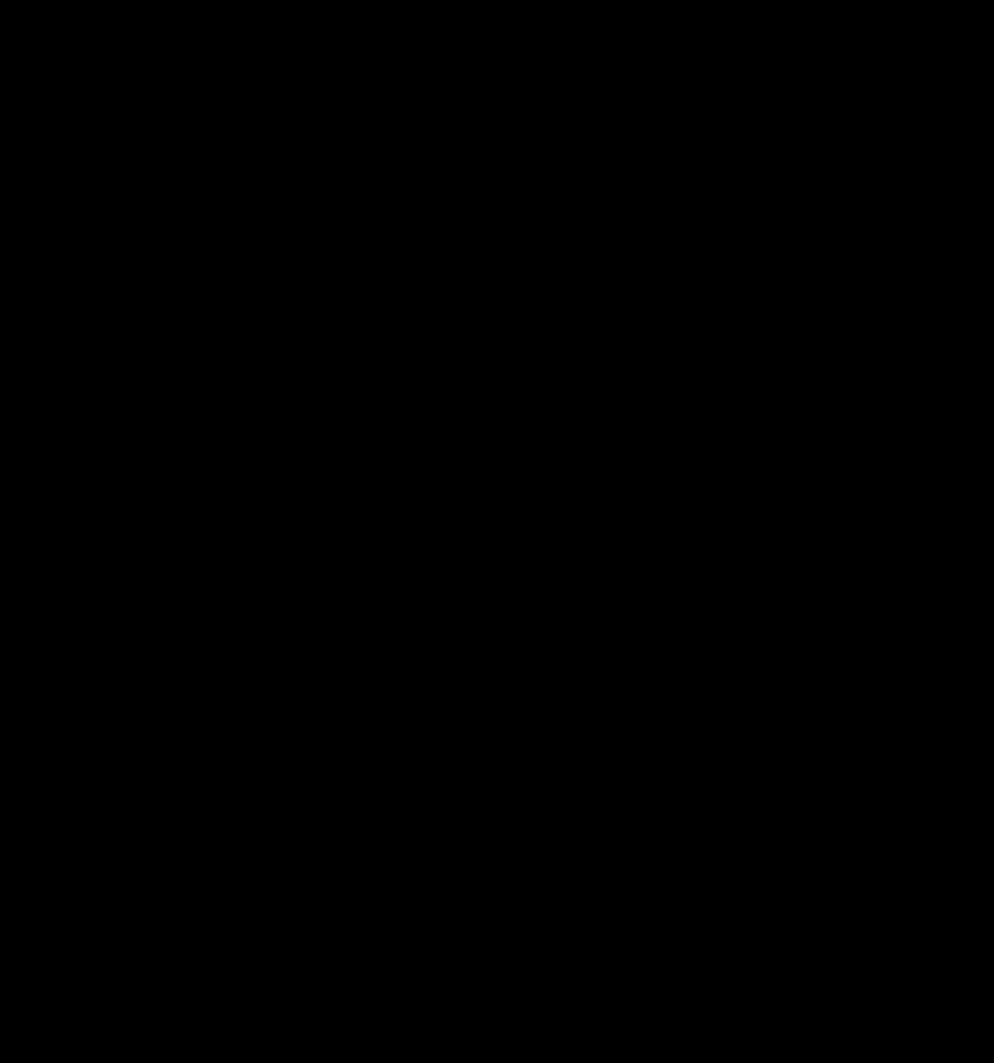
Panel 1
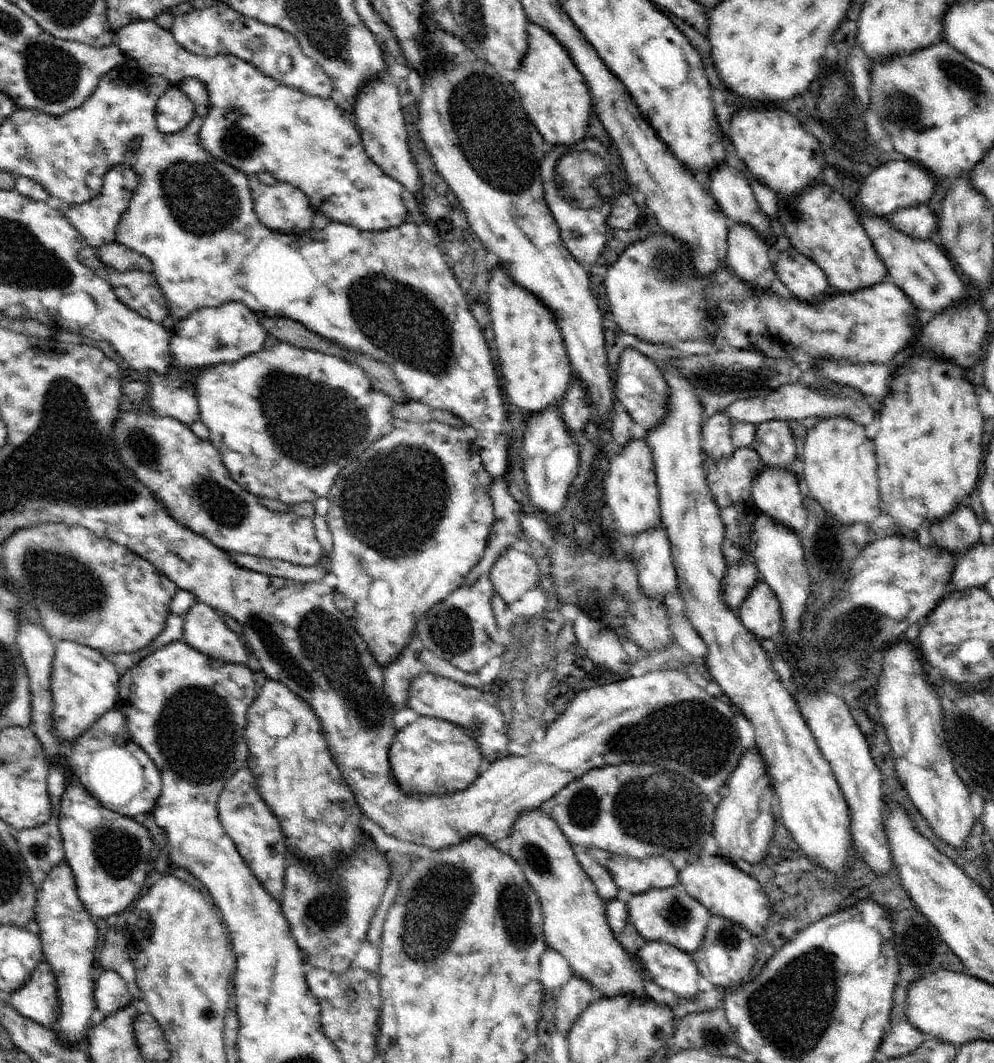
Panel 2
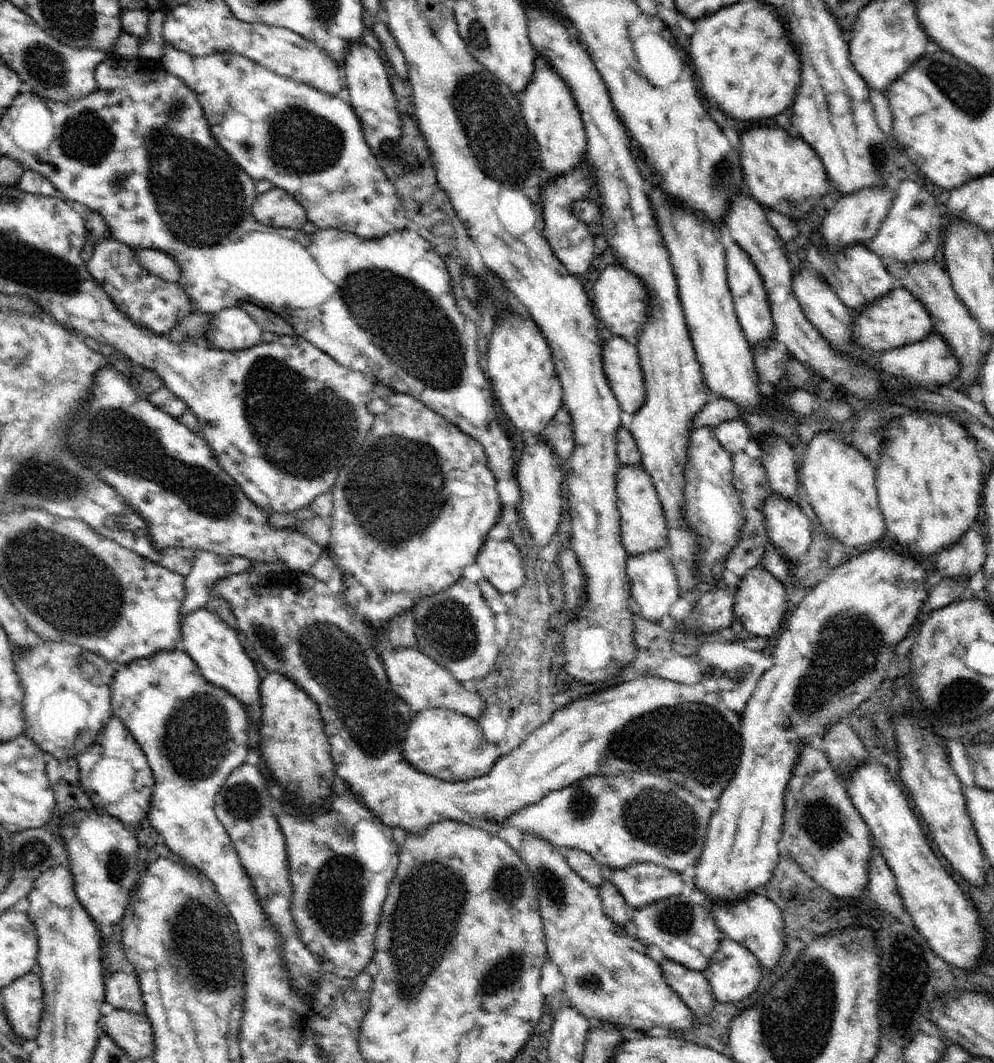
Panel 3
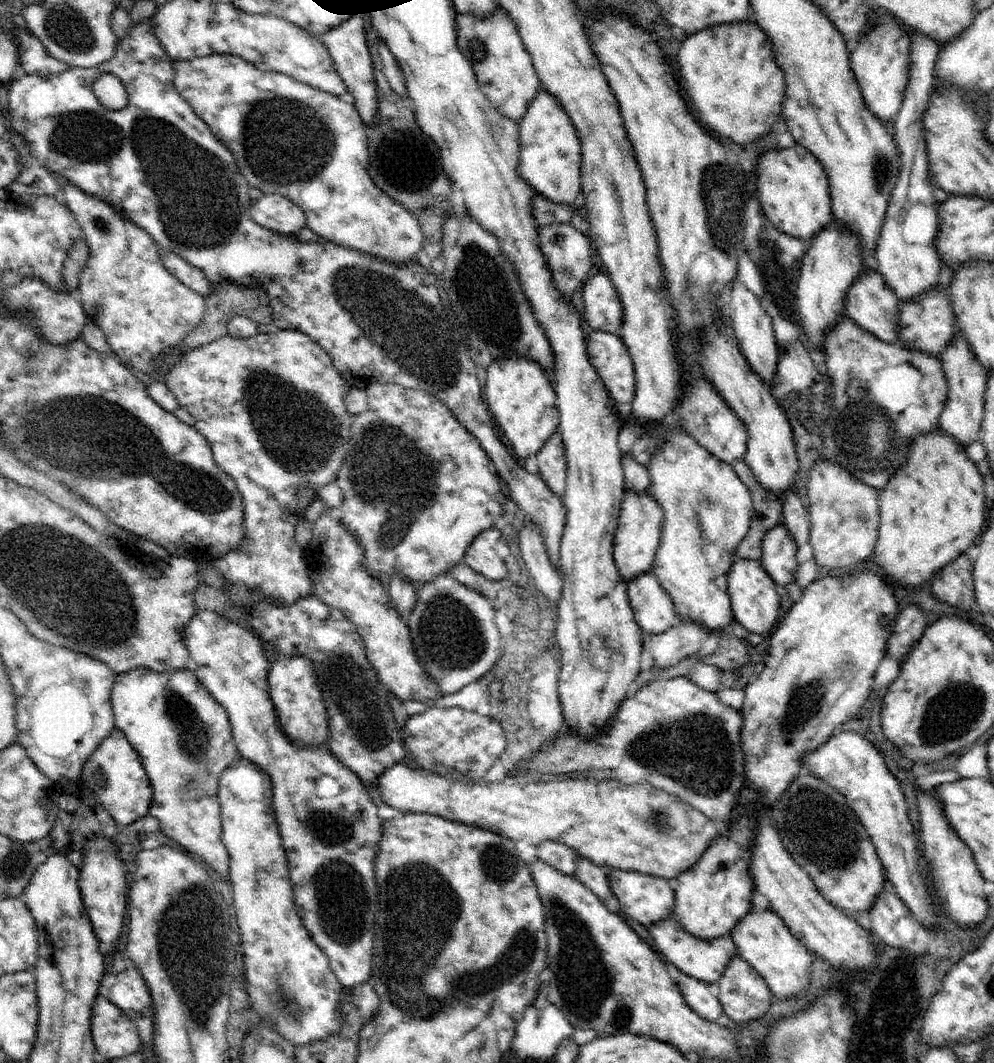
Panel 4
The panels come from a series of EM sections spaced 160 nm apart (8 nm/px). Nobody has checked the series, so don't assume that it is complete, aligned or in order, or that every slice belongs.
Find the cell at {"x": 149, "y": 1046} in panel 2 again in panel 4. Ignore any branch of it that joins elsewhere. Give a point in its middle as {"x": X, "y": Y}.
{"x": 115, "y": 1036}

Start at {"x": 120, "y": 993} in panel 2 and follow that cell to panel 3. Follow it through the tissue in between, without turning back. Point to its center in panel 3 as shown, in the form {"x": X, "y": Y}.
{"x": 123, "y": 990}

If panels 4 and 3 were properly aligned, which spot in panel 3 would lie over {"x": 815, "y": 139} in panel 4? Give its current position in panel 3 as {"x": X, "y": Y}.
{"x": 815, "y": 139}

